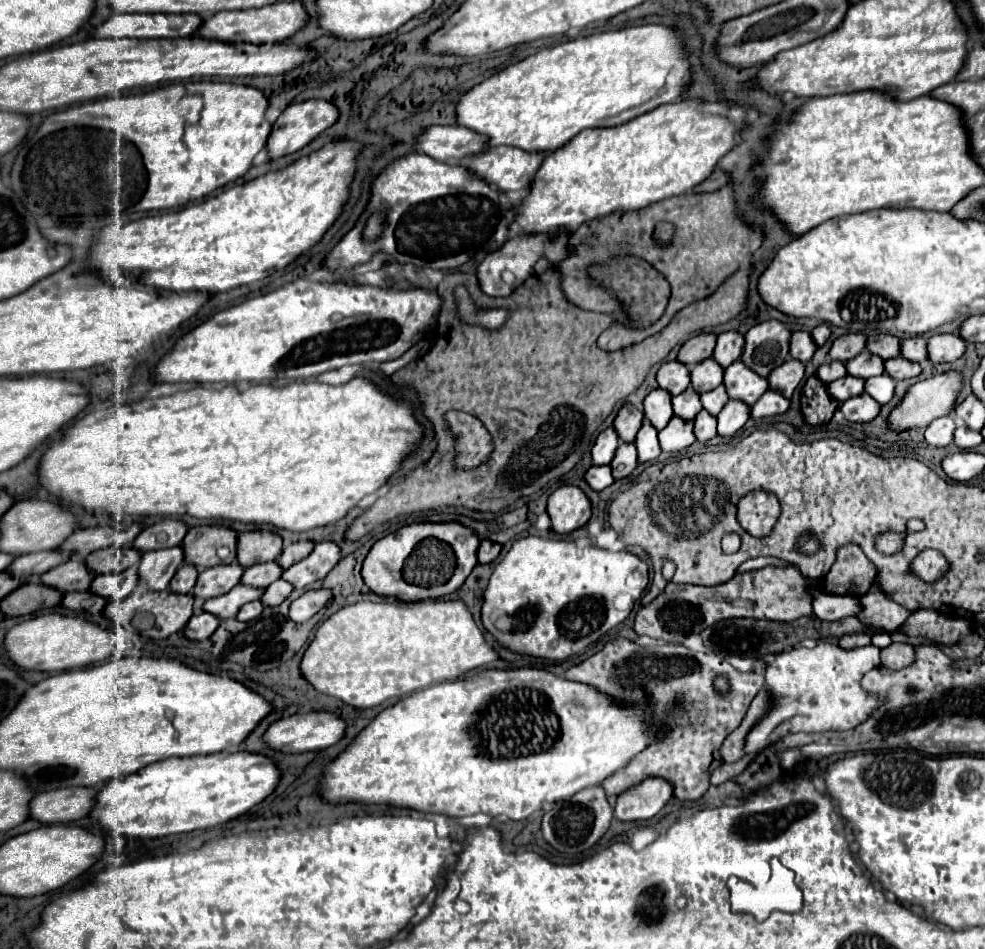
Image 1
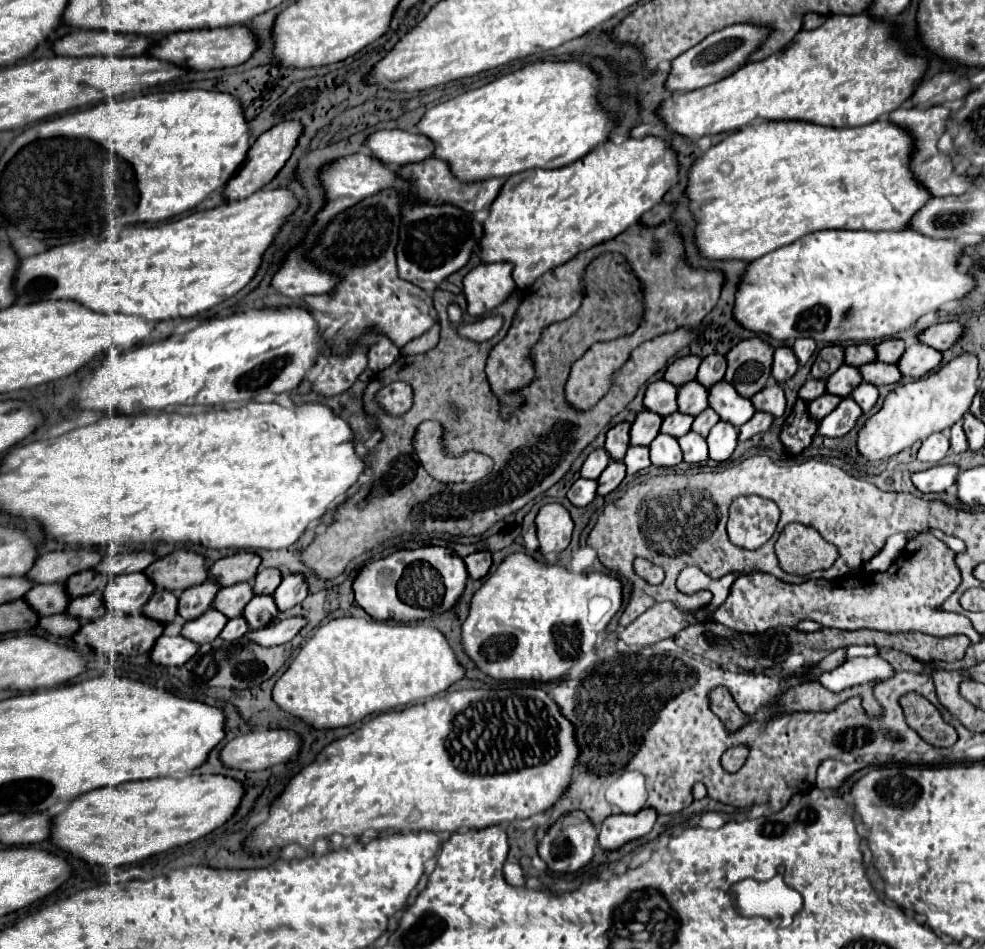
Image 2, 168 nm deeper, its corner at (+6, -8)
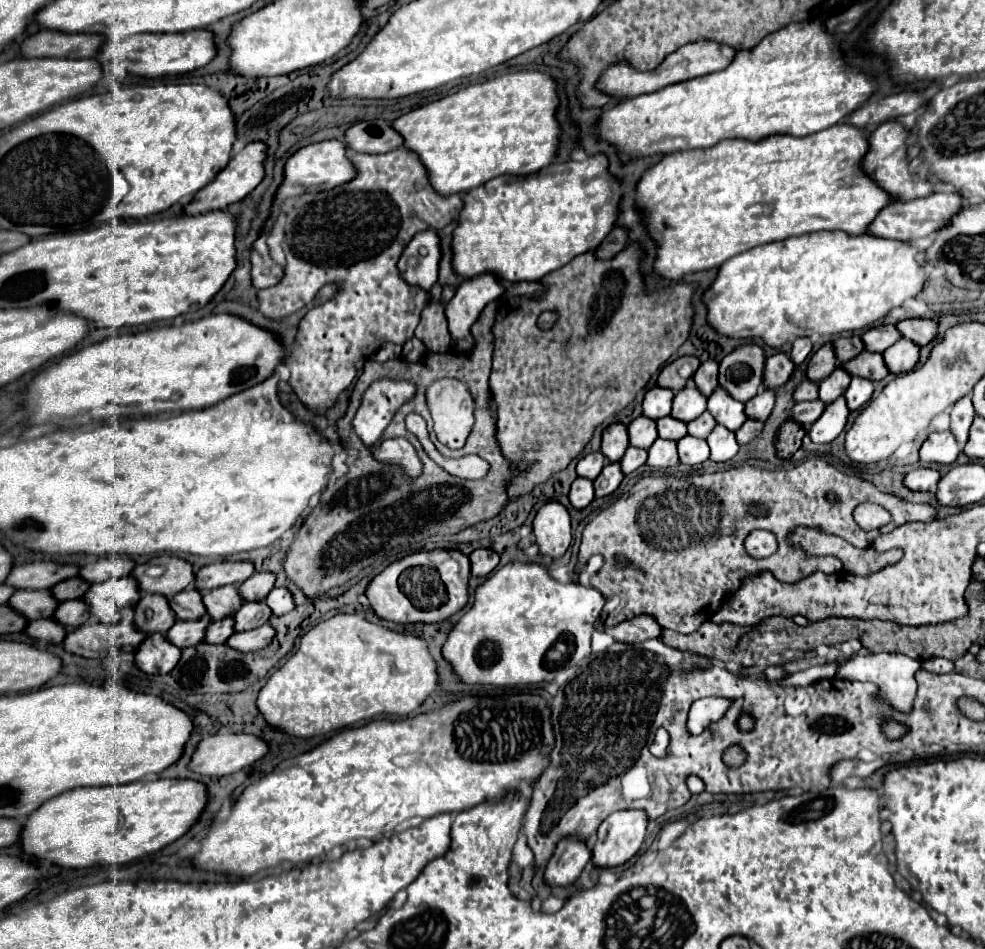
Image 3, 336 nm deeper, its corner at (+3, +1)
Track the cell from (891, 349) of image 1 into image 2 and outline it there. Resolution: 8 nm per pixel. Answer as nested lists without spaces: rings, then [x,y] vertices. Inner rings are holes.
[[[851,344],[845,348],[845,362],[851,366],[863,366],[877,360],[877,352],[871,344]]]

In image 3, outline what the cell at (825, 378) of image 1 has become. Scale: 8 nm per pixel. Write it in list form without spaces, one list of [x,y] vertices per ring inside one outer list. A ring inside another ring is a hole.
[[[804,381],[796,391],[794,391],[794,403],[802,403],[802,401],[814,401],[818,399],[818,385]]]

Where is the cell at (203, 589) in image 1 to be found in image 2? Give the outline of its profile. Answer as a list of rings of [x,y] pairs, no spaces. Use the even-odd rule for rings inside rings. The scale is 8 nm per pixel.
[[[205,580],[205,584],[187,588],[179,596],[179,614],[185,620],[193,620],[193,618],[201,616],[205,610],[209,610],[213,606],[217,592],[219,592],[219,586],[213,580]]]

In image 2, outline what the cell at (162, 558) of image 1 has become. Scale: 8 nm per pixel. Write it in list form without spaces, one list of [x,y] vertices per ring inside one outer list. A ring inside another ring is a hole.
[[[145,572],[123,574],[111,580],[105,588],[103,600],[107,613],[111,616],[139,616],[143,614],[143,606],[151,598],[153,590],[155,584]]]

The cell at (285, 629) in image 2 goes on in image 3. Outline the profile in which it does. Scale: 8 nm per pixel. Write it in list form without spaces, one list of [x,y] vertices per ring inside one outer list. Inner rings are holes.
[[[262,625],[252,631],[242,631],[242,633],[230,635],[226,641],[226,647],[234,649],[234,651],[242,651],[242,653],[256,653],[272,641],[272,635],[274,635],[272,627]]]

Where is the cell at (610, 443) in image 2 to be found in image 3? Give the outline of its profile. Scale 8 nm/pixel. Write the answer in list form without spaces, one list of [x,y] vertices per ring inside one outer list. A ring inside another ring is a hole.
[[[614,423],[602,431],[600,451],[610,463],[618,463],[628,449],[628,433],[622,423]]]

